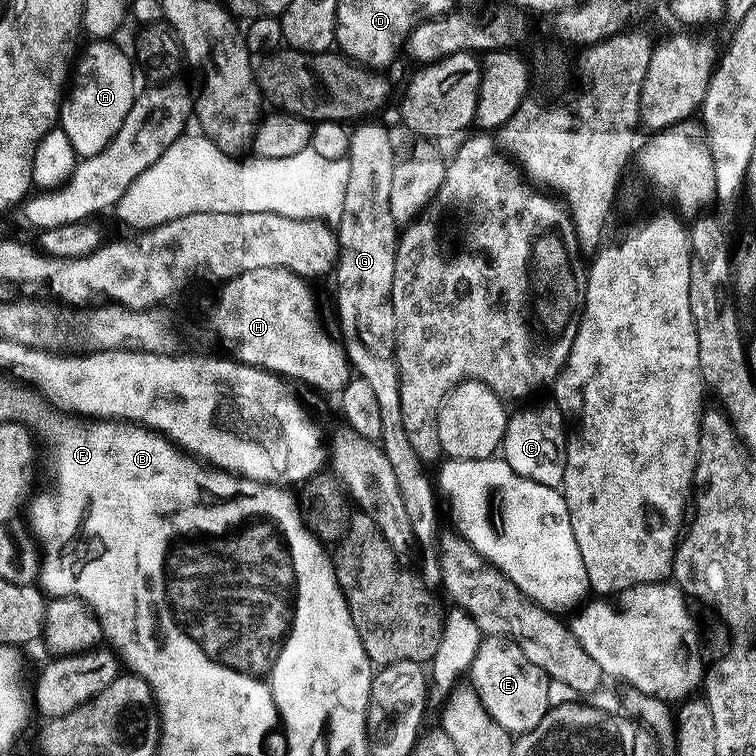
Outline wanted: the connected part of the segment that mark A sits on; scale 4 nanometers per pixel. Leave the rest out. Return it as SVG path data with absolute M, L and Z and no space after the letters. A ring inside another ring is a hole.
M97 39L89 44L84 57L82 52L75 61L74 75L63 97L58 121L58 127L66 134L66 138L70 138L70 146L74 146L80 158L98 154L110 143L114 134L122 130L122 122L126 122L126 114L130 114L138 95L133 59L107 39Z

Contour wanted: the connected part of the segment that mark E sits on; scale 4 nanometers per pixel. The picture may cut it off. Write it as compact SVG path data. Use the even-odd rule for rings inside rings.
M485 635L470 669L471 687L475 688L490 718L509 734L534 730L550 707L547 692L550 678L530 658L523 648L506 636Z

